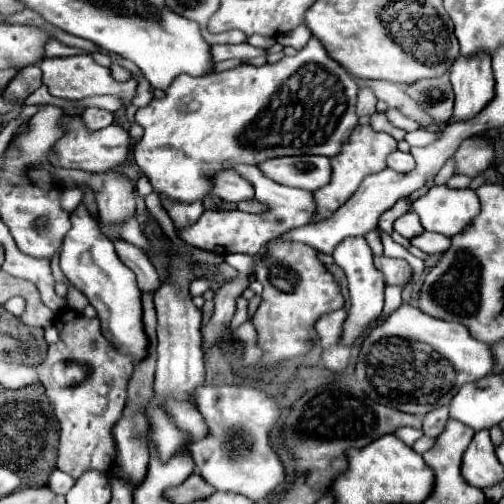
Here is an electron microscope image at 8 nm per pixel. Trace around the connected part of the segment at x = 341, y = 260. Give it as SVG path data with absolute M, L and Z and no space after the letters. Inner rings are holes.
M352 237L352 239L342 241L342 243L334 249L332 257L334 257L336 265L340 265L340 267L344 269L344 273L346 273L346 277L348 277L352 307L350 307L348 319L344 321L342 343L350 347L350 345L362 335L362 331L368 327L368 323L372 323L372 321L382 313L386 281L384 281L382 271L378 271L378 269L374 267L374 263L372 263L372 249L368 247L368 243L366 243L364 237Z

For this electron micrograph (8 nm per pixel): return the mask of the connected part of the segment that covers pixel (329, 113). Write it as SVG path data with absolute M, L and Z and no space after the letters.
M312 37L304 49L294 57L284 57L262 67L240 65L230 71L190 77L178 77L164 99L154 99L150 105L138 109L136 123L144 127L142 141L134 147L134 159L142 173L150 179L156 193L164 193L178 201L204 199L212 191L212 177L218 171L232 169L238 163L258 165L282 155L326 155L340 153L342 143L358 125L356 79L336 63L320 39Z

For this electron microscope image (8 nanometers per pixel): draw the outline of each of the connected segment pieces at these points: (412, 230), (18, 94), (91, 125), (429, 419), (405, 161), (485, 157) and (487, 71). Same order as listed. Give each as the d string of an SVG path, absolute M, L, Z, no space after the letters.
M408 211L408 213L404 213L400 219L396 219L394 231L398 231L398 233L400 233L402 237L406 237L406 239L412 239L412 237L416 237L416 235L422 235L424 227L420 225L418 215L416 215L414 211Z
M30 65L30 67L24 67L20 69L20 73L10 81L10 85L6 87L4 95L6 99L10 101L18 101L24 103L24 99L34 93L38 87L42 85L42 71L38 65Z
M86 107L84 113L82 113L82 119L84 119L84 123L86 123L88 129L96 131L96 129L100 129L100 123L102 121L110 123L110 113L106 117L102 117L102 111L98 107Z
M438 407L438 409L430 411L430 413L424 417L424 425L422 425L424 435L428 435L428 437L438 437L438 435L444 431L446 421L448 421L448 407Z
M394 151L390 157L388 157L388 167L398 171L398 173L408 173L416 167L414 163L414 157L410 153L402 153L402 151Z
M474 135L470 139L466 139L456 155L456 173L464 173L468 177L476 177L480 175L484 169L488 169L494 161L494 145L488 137L482 135Z
M460 55L450 69L450 83L456 95L452 119L472 119L492 101L490 97L494 95L490 55L474 55L474 59L462 59Z

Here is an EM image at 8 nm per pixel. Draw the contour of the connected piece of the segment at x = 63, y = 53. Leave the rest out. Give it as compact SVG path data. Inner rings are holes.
M48 39L44 45L44 59L48 57L68 57L68 55L76 55L78 51L74 47L68 47L56 39Z

